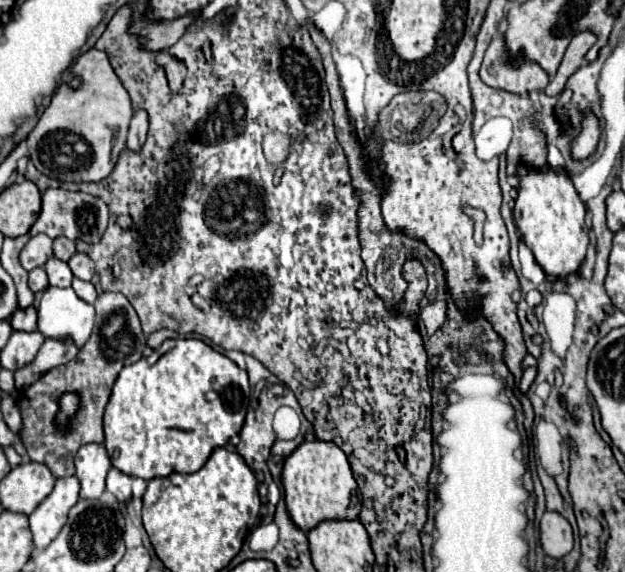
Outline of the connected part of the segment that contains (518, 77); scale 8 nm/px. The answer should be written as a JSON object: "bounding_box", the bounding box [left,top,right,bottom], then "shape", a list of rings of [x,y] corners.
{"bounding_box":[481,33,549,95],"shape":[[[501,33],[493,37],[485,53],[485,59],[481,65],[481,79],[489,87],[503,89],[515,95],[543,91],[549,83],[549,75],[539,65],[523,61],[519,67],[515,67],[509,63]]]}

